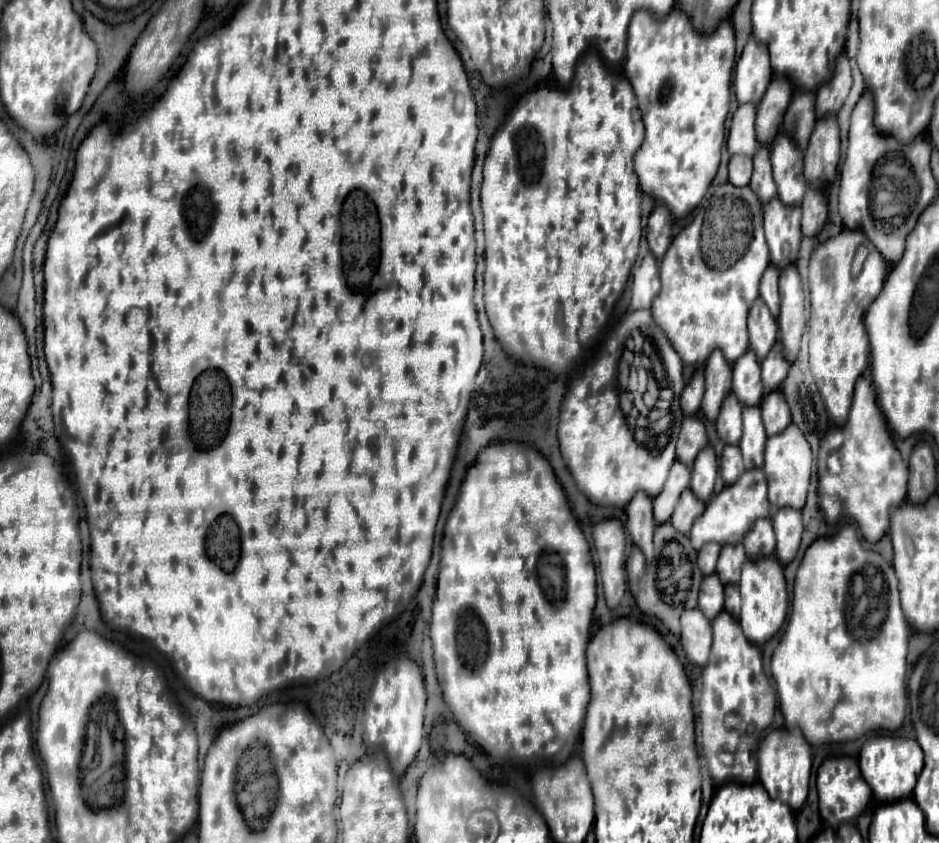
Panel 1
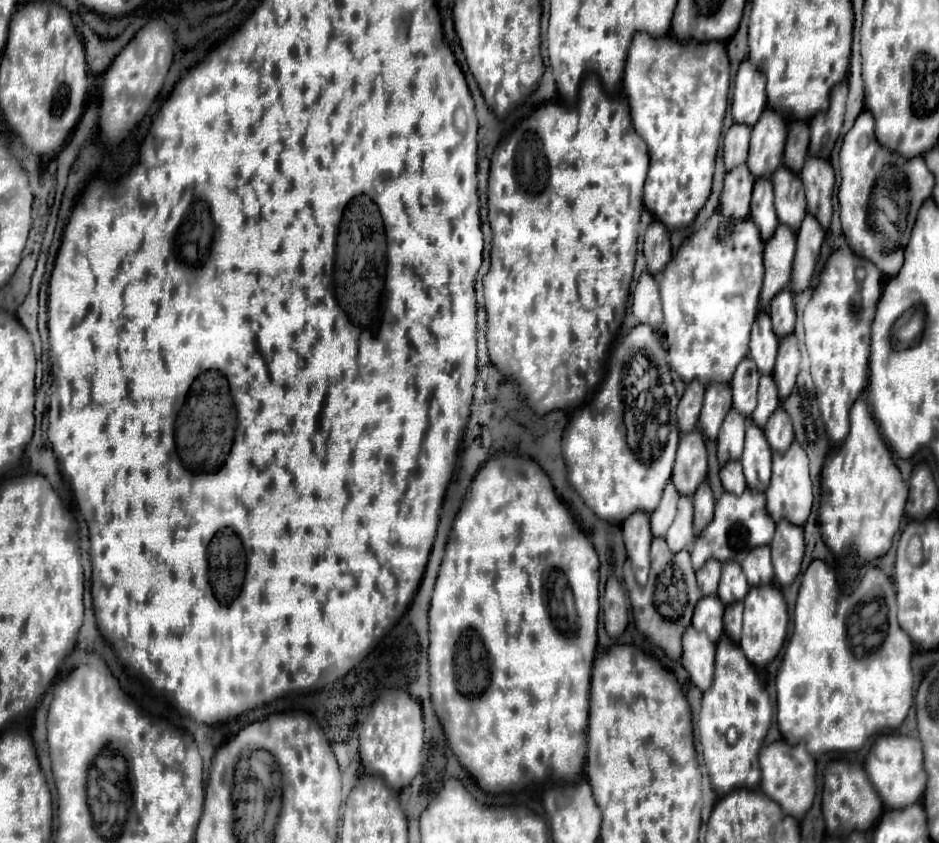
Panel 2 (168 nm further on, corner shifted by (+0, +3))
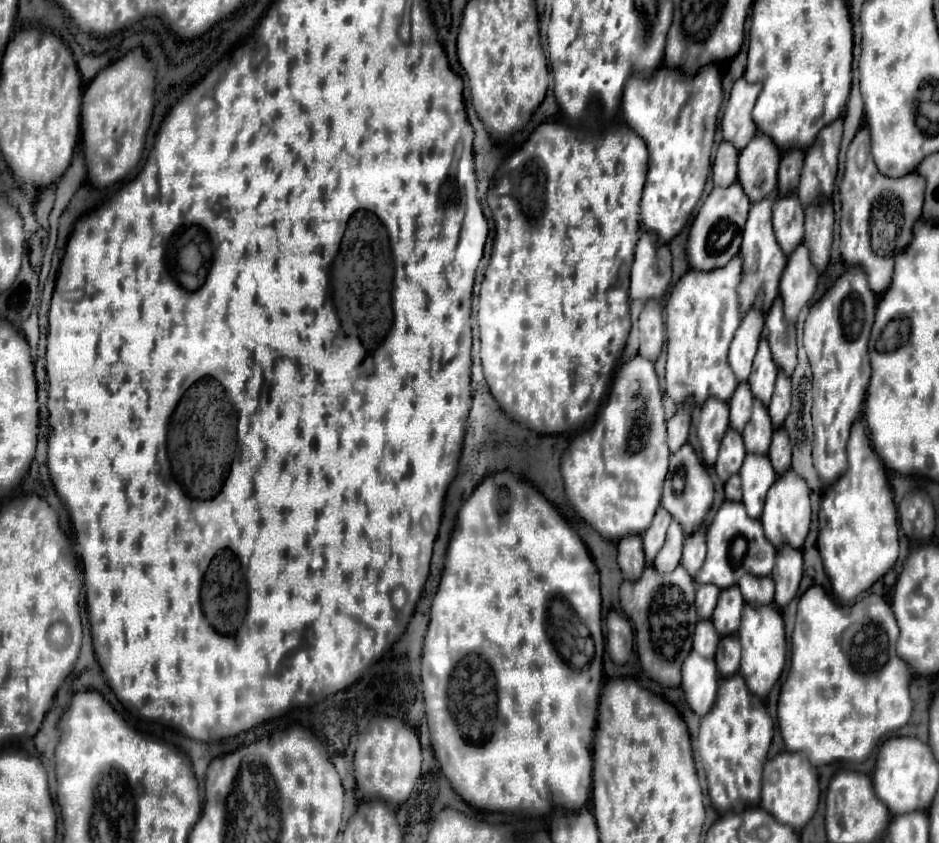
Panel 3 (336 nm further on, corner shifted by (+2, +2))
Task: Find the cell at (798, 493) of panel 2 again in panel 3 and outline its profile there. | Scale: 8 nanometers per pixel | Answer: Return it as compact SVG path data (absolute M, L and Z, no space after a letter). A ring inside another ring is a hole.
M790 470L790 476L782 476L782 480L776 480L770 488L762 514L762 526L766 538L776 550L782 550L786 544L796 550L804 546L810 530L810 492L806 480L798 480L798 476L794 476L794 470Z

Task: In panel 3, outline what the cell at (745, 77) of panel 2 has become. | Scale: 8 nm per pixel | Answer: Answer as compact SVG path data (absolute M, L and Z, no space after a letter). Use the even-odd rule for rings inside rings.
M738 78L732 86L728 104L722 116L722 138L724 142L734 144L736 150L744 150L746 144L754 138L756 128L750 120L750 112L760 94L760 84L748 84L744 78Z

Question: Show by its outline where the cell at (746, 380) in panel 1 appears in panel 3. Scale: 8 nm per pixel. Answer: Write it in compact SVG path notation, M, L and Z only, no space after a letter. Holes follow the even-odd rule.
M738 384L732 400L728 402L730 406L730 428L734 428L736 432L742 432L748 418L750 418L750 412L752 412L752 392L748 388L748 384Z

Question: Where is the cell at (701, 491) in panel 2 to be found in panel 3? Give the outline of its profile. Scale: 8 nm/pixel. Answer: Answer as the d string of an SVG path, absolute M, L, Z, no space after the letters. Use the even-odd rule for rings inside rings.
M698 528L698 532L690 538L686 538L684 542L684 554L682 554L682 566L686 568L686 572L690 574L690 578L696 578L696 572L700 570L700 566L704 564L704 556L706 556L706 530Z

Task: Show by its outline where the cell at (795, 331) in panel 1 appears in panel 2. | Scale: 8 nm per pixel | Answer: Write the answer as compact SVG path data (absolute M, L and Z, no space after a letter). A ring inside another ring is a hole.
M786 335L780 339L778 347L778 359L776 359L776 369L774 369L774 379L778 385L778 395L780 399L786 399L796 383L796 375L800 371L800 349L798 349L798 339L796 335Z

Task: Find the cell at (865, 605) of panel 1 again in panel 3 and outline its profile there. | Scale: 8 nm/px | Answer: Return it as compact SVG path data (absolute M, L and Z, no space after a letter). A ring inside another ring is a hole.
M812 586L800 598L792 634L792 664L778 698L780 732L790 752L804 752L812 766L824 766L838 760L864 762L884 734L898 730L908 722L912 712L908 692L912 672L896 656L896 638L898 626L894 614L880 596L860 600L858 614L850 614L850 608L836 606L820 586Z

